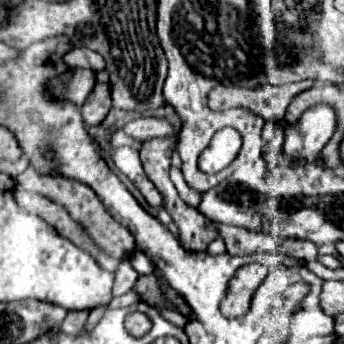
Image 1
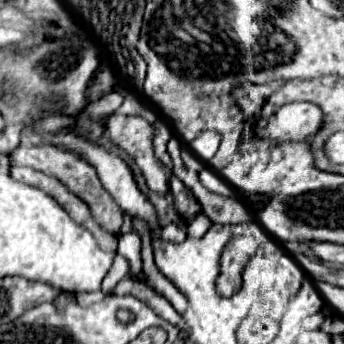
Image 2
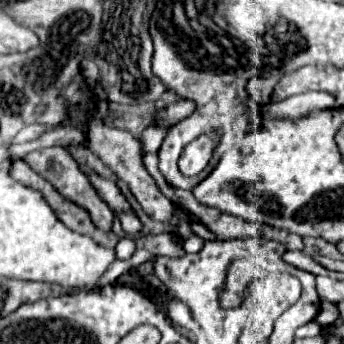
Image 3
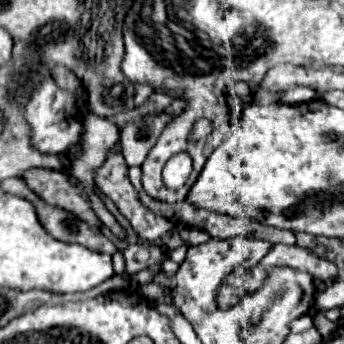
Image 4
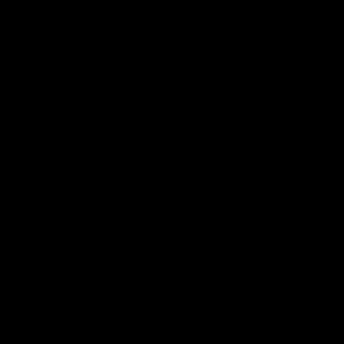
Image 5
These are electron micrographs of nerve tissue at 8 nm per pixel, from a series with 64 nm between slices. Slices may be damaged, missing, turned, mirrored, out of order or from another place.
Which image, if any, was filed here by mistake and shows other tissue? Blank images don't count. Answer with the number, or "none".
none

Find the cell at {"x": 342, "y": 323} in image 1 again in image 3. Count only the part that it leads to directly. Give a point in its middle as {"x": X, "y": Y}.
{"x": 326, "y": 318}

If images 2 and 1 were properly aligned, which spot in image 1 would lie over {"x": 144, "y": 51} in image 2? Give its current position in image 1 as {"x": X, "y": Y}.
{"x": 166, "y": 48}

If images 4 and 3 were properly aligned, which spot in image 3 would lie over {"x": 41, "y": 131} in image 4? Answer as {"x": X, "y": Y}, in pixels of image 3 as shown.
{"x": 62, "y": 112}

